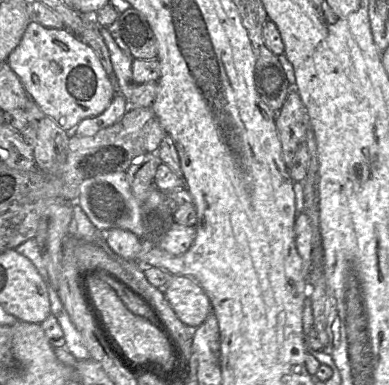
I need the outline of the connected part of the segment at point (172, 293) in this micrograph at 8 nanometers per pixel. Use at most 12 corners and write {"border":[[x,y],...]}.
{"border":[[173,275],[161,290],[191,330],[213,313],[190,277]]}

